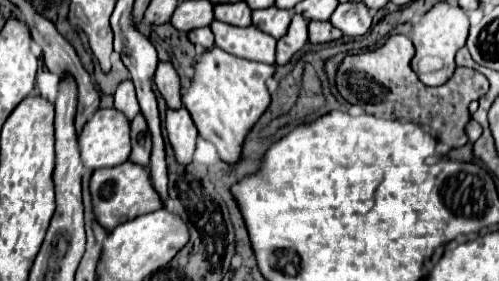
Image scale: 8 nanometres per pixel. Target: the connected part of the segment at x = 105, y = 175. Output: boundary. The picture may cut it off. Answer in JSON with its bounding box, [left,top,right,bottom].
[89,162,161,232]

